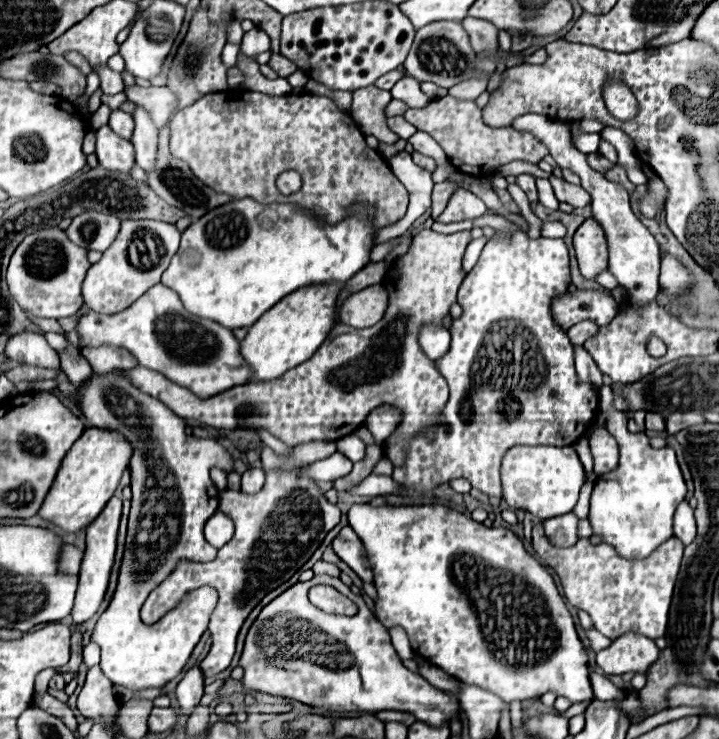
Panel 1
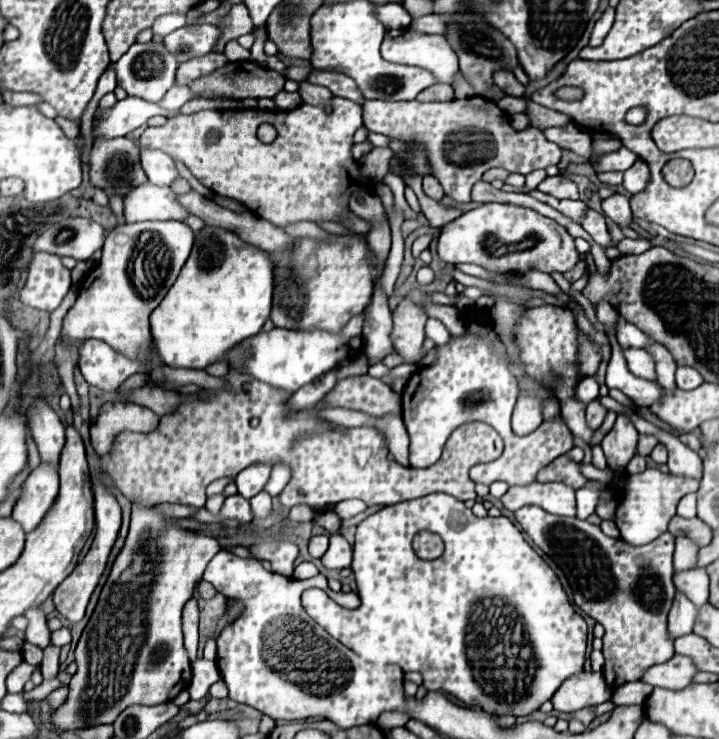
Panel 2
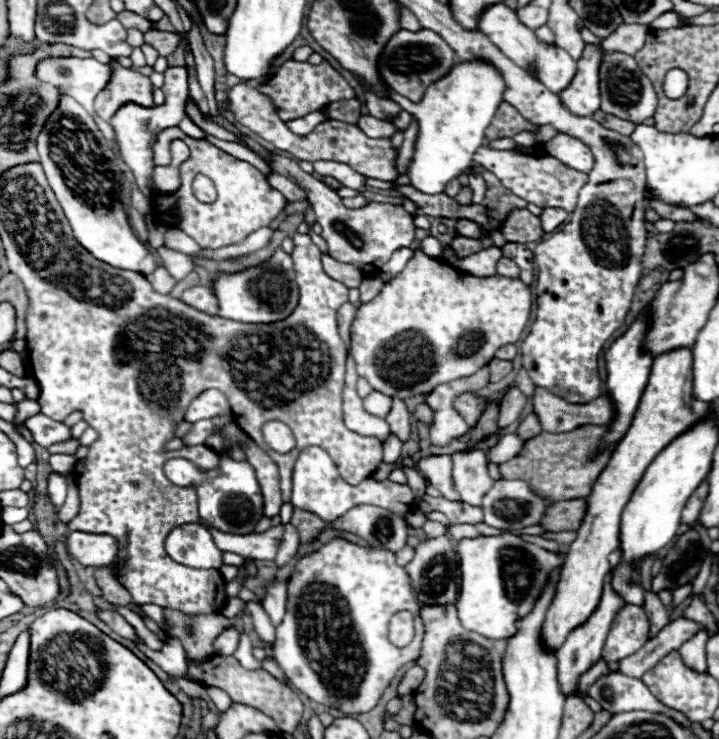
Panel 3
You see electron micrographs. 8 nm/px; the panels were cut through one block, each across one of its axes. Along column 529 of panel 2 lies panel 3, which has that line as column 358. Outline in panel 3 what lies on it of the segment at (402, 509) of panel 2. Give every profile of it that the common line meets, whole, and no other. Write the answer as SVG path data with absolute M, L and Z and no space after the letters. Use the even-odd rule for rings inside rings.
M332 538L330 542L326 542L324 546L320 546L316 552L304 556L298 560L298 564L294 566L292 570L292 576L290 576L290 582L288 582L288 600L286 600L286 614L282 618L282 622L276 626L276 642L274 642L274 658L278 660L278 664L282 666L284 674L288 676L288 680L292 682L294 688L298 688L302 694L306 694L310 700L318 702L318 704L324 704L324 706L330 706L330 708L336 708L344 714L364 714L364 712L370 712L378 706L378 702L382 700L384 692L388 690L388 686L394 682L394 678L398 676L400 668L406 666L408 662L416 662L420 658L420 652L422 652L422 640L424 640L424 624L418 616L418 598L412 590L412 584L410 584L410 576L408 572L396 564L396 554L390 552L390 550L376 550L376 548L364 548L364 546L358 546L358 544L352 544L344 538ZM402 610L410 610L414 614L414 628L416 628L416 636L414 640L404 646L404 648L396 648L390 640L388 640L388 624L390 624L390 618L396 614L396 612L402 612ZM342 616L348 620L348 628L340 628L342 626Z

